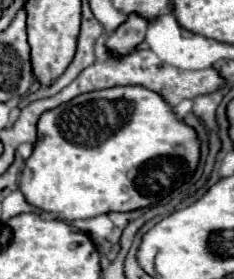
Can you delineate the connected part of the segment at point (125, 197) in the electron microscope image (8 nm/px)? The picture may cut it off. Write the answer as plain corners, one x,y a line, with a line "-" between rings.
114,86
114,88
82,94
82,96
74,98
66,104
60,104
58,108
48,110
40,116
38,142
34,146
32,156
26,160
22,180
20,180
20,190
32,206
36,206
44,212
60,214
64,220
86,220
86,218
94,218
94,216
108,214
108,212
132,212
138,208
154,206
158,200
168,198
176,188
180,188
184,182
188,182
192,178
192,172
196,172
198,162
200,162
200,138
198,138
196,130
192,126
188,126
186,122
182,122
180,118
174,118
172,106
160,94
154,94
154,90
146,90
144,86

